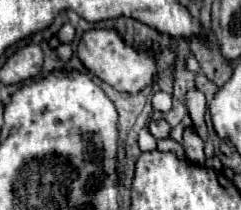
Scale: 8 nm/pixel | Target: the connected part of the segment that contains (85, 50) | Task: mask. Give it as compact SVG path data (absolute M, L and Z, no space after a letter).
M104 28L84 32L84 36L80 38L80 44L78 44L78 58L100 80L108 82L110 86L114 86L120 92L130 92L130 94L140 92L152 80L152 74L156 68L156 60L148 52L138 52L138 50L126 46L124 40L114 30L104 30Z

